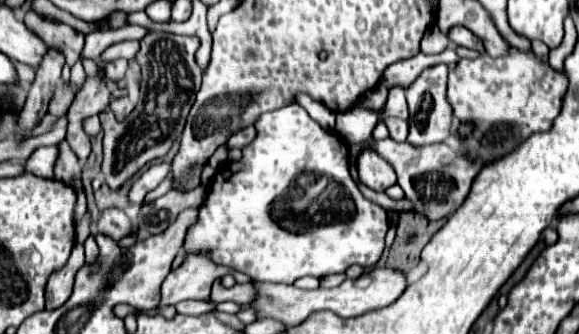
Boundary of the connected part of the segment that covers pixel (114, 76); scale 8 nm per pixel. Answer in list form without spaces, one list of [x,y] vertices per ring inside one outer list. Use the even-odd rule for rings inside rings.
[[[123,58],[109,62],[107,68],[105,68],[105,70],[107,70],[107,80],[109,80],[109,84],[117,84],[117,82],[123,78],[125,68],[127,68],[127,60],[123,60]]]

